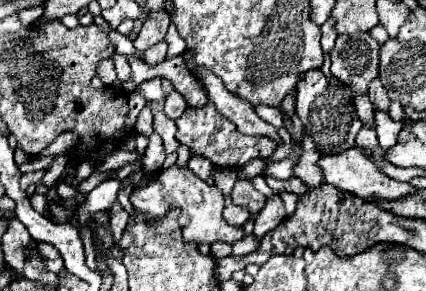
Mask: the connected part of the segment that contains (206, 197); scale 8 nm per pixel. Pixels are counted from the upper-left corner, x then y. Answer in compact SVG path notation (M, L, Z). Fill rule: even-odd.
M176 163L168 169L160 169L152 173L150 181L146 185L136 185L134 191L130 193L130 201L134 209L142 215L148 215L156 221L160 221L168 209L180 209L180 227L182 227L182 237L188 243L216 243L216 241L226 241L234 243L244 237L242 227L228 225L222 219L224 211L224 195L216 185L208 185L204 179L200 179L192 169L188 167L178 167Z

